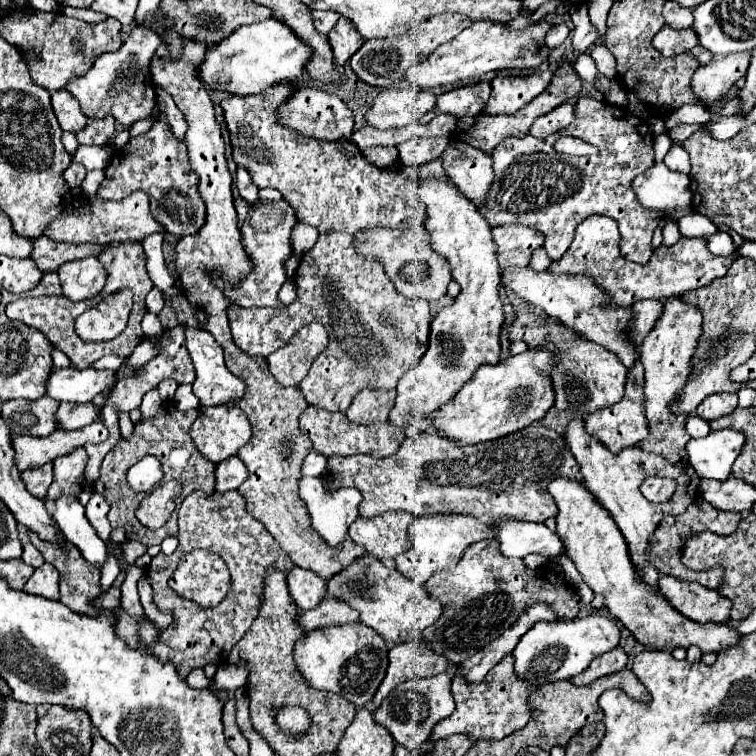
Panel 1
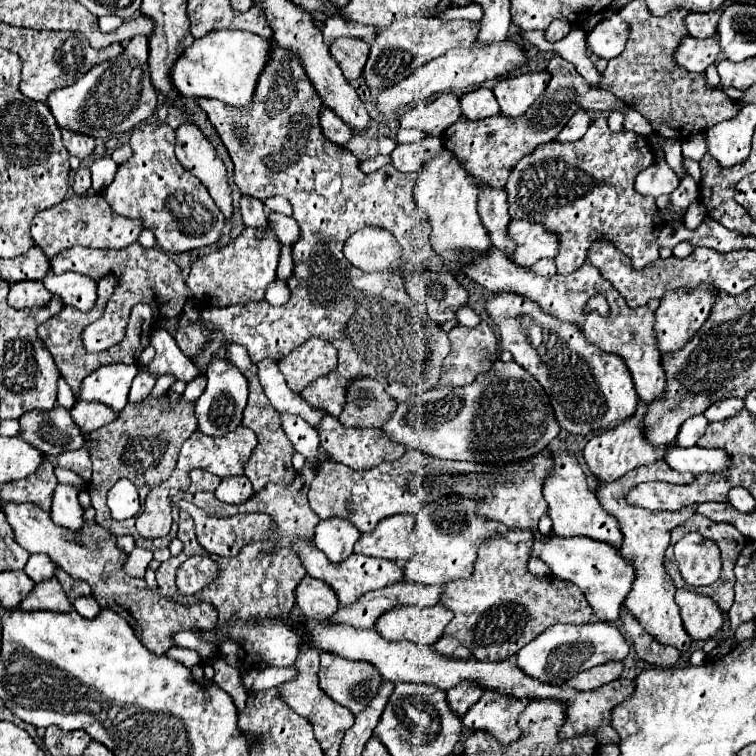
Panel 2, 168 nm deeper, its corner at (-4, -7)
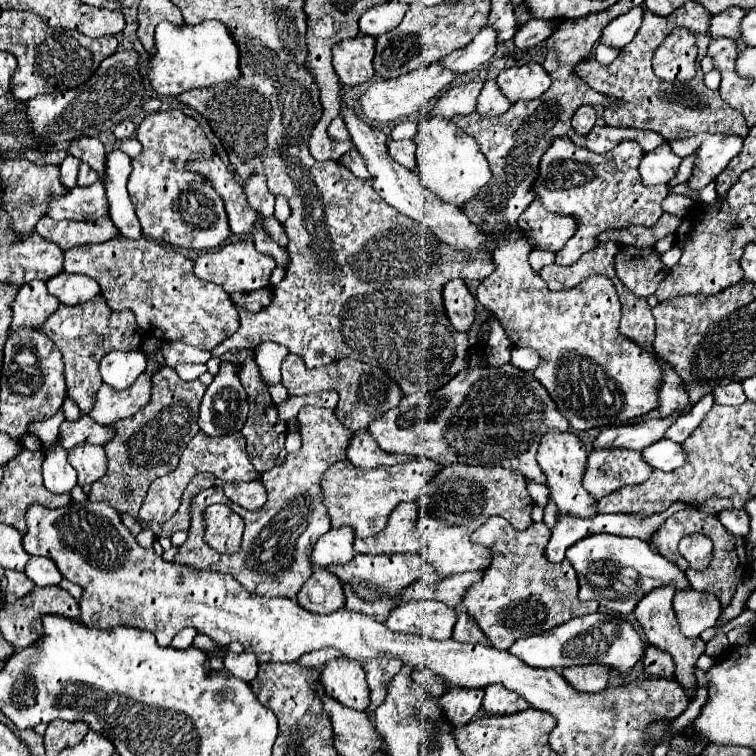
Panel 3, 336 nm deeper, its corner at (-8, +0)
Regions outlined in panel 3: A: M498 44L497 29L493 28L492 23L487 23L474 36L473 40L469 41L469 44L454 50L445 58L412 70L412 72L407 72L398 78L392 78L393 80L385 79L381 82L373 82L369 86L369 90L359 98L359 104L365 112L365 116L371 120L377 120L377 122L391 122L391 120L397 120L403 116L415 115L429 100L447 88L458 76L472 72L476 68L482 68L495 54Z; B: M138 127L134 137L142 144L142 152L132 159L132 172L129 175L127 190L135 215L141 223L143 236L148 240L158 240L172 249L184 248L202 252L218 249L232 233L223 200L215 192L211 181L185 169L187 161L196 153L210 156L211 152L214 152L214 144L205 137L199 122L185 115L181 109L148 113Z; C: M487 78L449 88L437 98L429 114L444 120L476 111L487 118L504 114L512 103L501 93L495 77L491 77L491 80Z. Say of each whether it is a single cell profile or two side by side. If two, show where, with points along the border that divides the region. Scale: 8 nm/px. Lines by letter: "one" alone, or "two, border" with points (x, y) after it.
A: two, border (441, 59), (446, 66), (453, 69), (459, 75)
B: one
C: two, border (483, 79), (476, 98), (476, 110)

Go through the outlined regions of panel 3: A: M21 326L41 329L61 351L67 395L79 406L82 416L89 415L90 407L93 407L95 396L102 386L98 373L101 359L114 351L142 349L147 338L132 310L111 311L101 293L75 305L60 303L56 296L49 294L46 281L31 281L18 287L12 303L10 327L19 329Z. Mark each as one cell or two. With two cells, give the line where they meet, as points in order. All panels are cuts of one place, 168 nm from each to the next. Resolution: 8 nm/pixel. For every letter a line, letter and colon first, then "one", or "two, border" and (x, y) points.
A: two, border (59, 302), (57, 307), (42, 322), (40, 328)

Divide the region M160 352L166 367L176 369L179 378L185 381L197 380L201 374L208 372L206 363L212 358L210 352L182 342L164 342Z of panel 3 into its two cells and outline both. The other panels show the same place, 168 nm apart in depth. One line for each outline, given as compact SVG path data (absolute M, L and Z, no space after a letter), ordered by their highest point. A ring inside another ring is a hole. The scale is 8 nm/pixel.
M164 342L161 344L160 352L166 367L176 369L180 364L206 364L212 355L208 351L198 350L182 342Z
M180 364L176 367L177 375L185 381L197 380L201 374L208 372L207 364Z

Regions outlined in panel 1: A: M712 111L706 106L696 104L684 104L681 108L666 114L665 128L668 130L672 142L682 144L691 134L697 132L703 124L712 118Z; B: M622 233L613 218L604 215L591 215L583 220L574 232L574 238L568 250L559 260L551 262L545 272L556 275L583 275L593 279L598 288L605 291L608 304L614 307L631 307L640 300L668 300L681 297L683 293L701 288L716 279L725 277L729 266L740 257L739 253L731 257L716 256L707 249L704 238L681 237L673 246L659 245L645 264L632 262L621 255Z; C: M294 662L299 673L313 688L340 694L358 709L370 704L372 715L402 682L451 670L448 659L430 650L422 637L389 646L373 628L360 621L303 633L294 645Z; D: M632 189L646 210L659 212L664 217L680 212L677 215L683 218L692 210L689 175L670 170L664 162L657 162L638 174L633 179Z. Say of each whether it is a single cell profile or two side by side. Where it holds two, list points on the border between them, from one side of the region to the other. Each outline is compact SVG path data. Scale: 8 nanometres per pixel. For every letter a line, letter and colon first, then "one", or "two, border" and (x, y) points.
A: two, border (701, 125), (697, 123), (682, 123), (674, 126), (668, 132)
B: one
C: two, border (390, 646), (387, 653), (388, 664), (385, 674), (369, 700), (370, 703)
D: one

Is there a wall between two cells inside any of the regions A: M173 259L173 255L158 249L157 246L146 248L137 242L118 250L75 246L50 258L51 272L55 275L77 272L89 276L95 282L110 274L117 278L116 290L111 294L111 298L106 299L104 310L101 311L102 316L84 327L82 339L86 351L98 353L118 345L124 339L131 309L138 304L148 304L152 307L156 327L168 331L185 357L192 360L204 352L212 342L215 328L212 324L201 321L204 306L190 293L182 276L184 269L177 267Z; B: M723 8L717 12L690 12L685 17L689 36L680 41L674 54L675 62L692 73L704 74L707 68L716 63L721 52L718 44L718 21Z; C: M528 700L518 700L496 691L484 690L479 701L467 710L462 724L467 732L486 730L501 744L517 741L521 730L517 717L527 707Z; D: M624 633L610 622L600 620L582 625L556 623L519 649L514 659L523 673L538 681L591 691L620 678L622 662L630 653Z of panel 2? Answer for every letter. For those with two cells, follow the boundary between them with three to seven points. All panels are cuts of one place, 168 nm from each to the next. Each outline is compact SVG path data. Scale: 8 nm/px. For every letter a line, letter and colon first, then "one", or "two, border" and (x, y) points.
A: one
B: two, border (689, 36), (694, 38), (717, 36)
C: one
D: two, border (621, 662), (612, 660), (596, 664), (587, 670), (581, 670), (566, 685)

